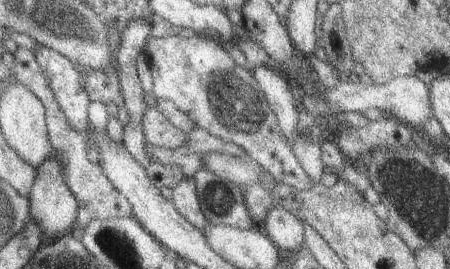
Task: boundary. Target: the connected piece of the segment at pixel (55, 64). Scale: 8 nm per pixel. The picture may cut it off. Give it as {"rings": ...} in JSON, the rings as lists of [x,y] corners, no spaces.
{"rings":[[[38,48],[36,62],[48,80],[48,86],[54,94],[56,104],[60,106],[62,114],[68,120],[68,126],[86,136],[88,128],[88,94],[82,88],[80,72],[70,58],[62,56],[52,48]]]}

